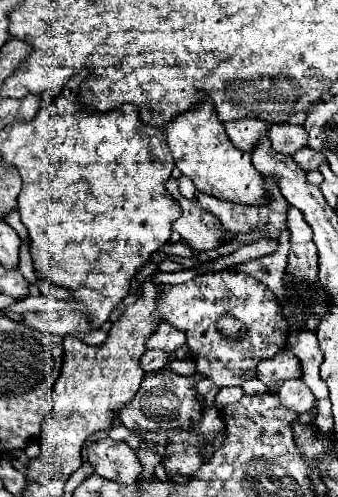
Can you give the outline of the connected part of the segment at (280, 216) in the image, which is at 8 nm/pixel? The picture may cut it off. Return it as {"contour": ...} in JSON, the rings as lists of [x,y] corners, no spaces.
{"contour":[[[266,182],[266,190],[270,190],[270,194],[274,196],[274,204],[270,204],[270,208],[230,204],[206,194],[198,194],[198,202],[220,220],[224,230],[232,234],[260,232],[260,228],[264,228],[268,240],[278,240],[280,232],[288,230],[286,214],[290,206],[286,204],[286,200],[282,200],[282,194],[278,192],[278,186],[274,182]]]}

